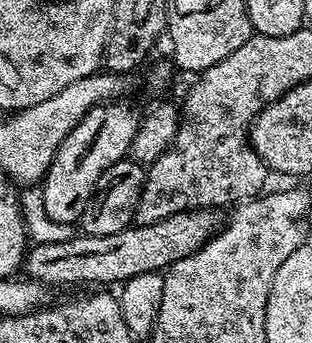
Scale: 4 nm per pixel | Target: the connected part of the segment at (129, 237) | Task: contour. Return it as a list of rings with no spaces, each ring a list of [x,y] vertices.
[[[208,209],[179,211],[154,225],[127,227],[106,237],[77,234],[61,243],[37,243],[27,252],[22,271],[27,278],[40,283],[116,283],[122,285],[130,277],[147,271],[163,272],[182,257],[190,257],[203,243],[216,234],[213,212]]]

